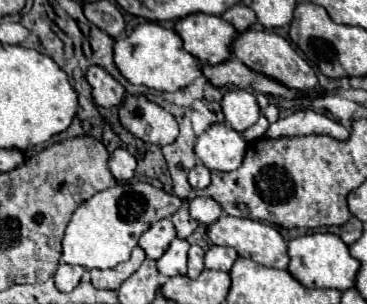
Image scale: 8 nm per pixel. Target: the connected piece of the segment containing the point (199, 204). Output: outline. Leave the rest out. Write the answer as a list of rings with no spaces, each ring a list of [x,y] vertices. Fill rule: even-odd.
[[[192,198],[190,200],[190,216],[200,224],[208,226],[214,220],[218,220],[222,214],[224,214],[222,206],[212,198]]]

